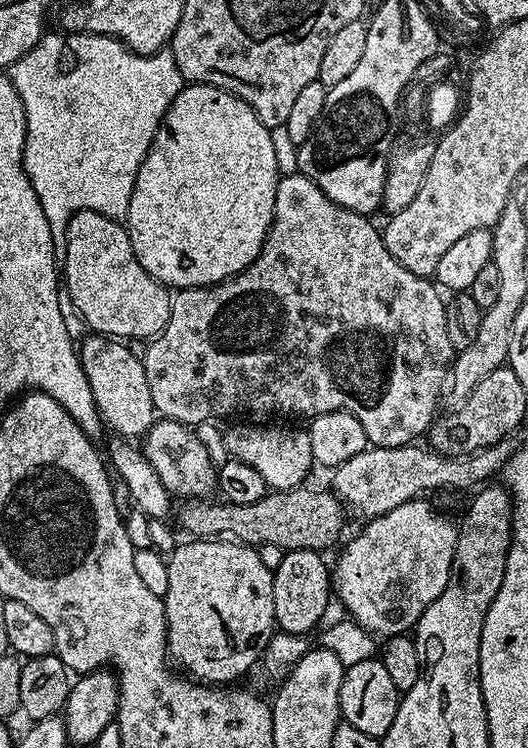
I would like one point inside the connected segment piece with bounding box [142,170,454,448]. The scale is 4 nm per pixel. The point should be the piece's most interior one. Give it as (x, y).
(325, 319)

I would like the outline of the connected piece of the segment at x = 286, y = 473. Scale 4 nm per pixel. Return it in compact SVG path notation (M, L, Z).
M240 424L224 432L224 446L233 459L254 467L273 491L301 487L314 466L310 438L302 428L290 430L262 424Z

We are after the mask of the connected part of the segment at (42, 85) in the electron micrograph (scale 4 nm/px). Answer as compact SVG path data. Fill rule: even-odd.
M55 30L56 32L49 31L43 38L36 43L34 50L27 52L22 58L18 58L18 62L14 62L10 69L10 75L12 78L12 84L18 90L18 98L22 98L22 106L24 107L24 113L26 114L26 130L28 133L24 138L24 173L30 178L30 182L34 186L34 194L38 194L38 202L42 202L42 210L46 214L46 222L50 222L50 234L54 238L54 242L57 246L63 245L64 235L68 229L68 223L70 218L75 212L81 212L82 210L94 210L98 214L102 214L106 218L111 220L118 220L121 222L127 221L128 211L130 210L130 194L134 190L134 182L138 178L138 170L142 166L142 162L146 158L146 154L150 150L150 146L154 142L156 132L160 129L160 125L163 121L166 110L170 106L170 102L174 102L174 98L179 94L181 88L185 87L186 81L184 75L178 70L178 66L174 62L171 51L161 50L158 52L152 52L149 56L140 56L131 48L124 45L124 41L116 40L113 36L96 36L93 32L70 32L65 34L63 31Z

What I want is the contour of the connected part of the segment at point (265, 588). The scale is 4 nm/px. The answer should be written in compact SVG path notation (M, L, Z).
M231 538L185 541L171 549L168 581L162 591L168 651L189 677L224 686L239 681L236 679L246 675L255 664L257 667L277 631L273 571L266 568L253 545Z

